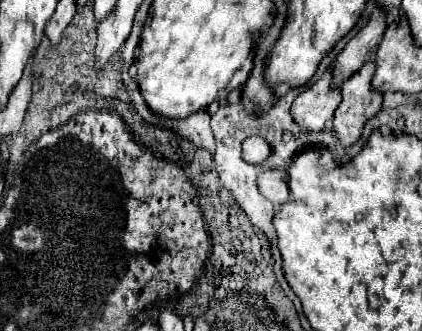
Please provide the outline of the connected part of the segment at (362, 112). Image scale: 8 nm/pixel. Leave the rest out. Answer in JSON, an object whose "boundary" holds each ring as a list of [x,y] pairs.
{"boundary":[[[367,62],[349,80],[343,82],[343,102],[335,110],[333,130],[343,146],[353,144],[363,130],[363,124],[373,118],[383,104],[383,94],[371,86],[375,62]]]}

